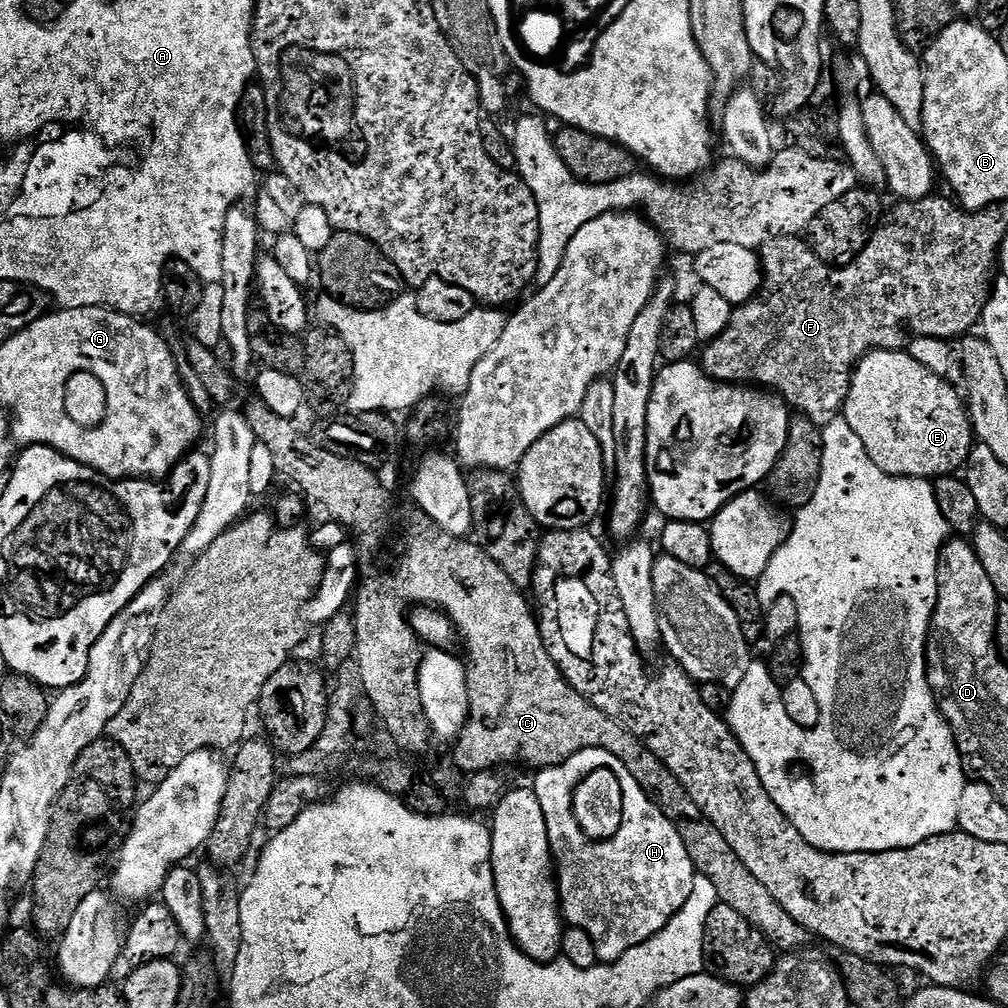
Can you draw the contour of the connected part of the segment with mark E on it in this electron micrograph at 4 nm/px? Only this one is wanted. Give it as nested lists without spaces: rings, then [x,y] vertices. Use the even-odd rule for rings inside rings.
[[[907,351],[868,353],[856,365],[846,387],[842,418],[862,438],[862,446],[866,446],[866,454],[870,454],[878,470],[891,476],[935,478],[959,473],[967,465],[974,447],[974,433],[965,397],[961,393],[959,396],[957,389],[938,378],[938,374],[926,370],[922,362],[914,362]]]

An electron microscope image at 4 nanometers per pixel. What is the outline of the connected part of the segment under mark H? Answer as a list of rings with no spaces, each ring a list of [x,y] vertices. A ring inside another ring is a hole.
[[[634,774],[620,776],[620,784],[624,784],[624,788],[620,788],[620,792],[612,792],[612,796],[604,796],[604,792],[600,792],[600,796],[596,796],[596,804],[600,804],[600,808],[604,808],[604,812],[616,812],[616,820],[608,820],[608,824],[604,824],[602,829],[604,836],[592,836],[592,832],[584,832],[584,824],[576,824],[576,832],[552,832],[548,837],[552,847],[554,875],[560,890],[563,919],[571,927],[581,928],[593,939],[594,950],[597,951],[597,958],[600,962],[620,960],[622,954],[626,954],[626,950],[646,942],[651,936],[662,931],[670,922],[670,918],[674,918],[674,914],[678,914],[678,910],[682,910],[682,906],[690,898],[690,894],[694,890],[694,878],[698,874],[694,862],[690,862],[690,854],[686,854],[686,846],[682,846],[682,838],[678,838],[678,830],[674,830],[670,818],[666,818],[666,814],[662,814],[662,810],[642,790],[642,786],[638,786],[638,782],[634,782]]]

